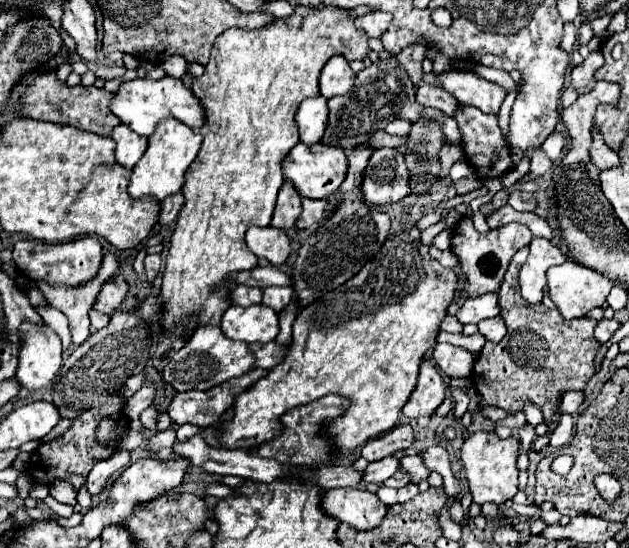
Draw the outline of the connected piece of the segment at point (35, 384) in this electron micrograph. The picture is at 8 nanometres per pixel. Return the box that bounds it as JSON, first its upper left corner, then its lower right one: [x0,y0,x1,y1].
[16,321,62,391]

